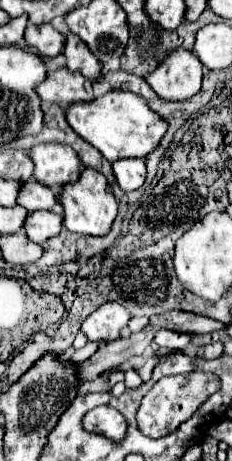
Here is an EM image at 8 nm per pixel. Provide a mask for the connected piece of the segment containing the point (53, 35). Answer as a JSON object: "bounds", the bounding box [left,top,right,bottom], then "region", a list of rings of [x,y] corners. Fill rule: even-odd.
{"bounds":[25,23,65,57],"region":[[[51,23],[45,25],[27,25],[25,41],[35,47],[43,57],[57,57],[63,53],[65,47],[65,35],[59,33]]]}

